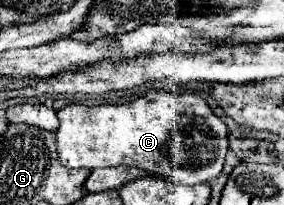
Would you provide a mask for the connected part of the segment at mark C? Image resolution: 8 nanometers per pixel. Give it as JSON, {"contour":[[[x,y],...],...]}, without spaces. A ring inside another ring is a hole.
{"contour":[[[147,93],[123,105],[67,105],[57,111],[59,159],[67,167],[137,167],[175,183],[205,183],[223,169],[227,127],[197,95]],[[195,169],[195,171],[191,171]]]}

